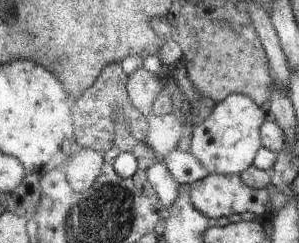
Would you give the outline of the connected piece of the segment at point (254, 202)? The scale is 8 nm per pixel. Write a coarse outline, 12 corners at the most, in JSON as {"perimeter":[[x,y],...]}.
{"perimeter":[[209,174],[190,201],[213,221],[263,215],[270,193],[241,176]]}

